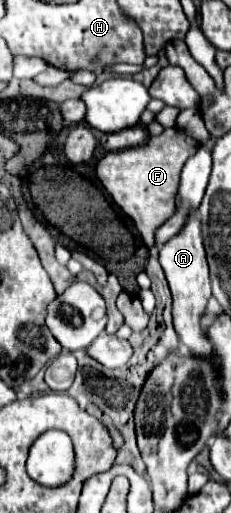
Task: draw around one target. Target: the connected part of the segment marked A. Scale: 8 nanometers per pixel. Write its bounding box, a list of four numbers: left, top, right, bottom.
[159,210,213,358]

